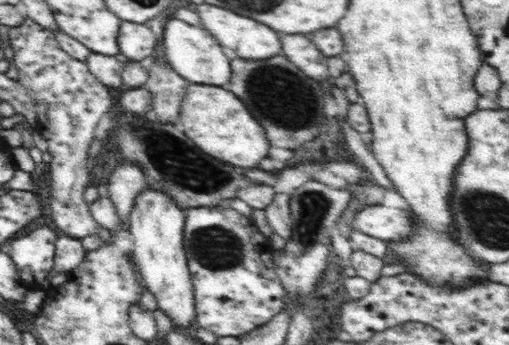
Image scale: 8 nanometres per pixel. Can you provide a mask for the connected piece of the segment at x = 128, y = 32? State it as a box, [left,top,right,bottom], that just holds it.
[117,21,157,61]

